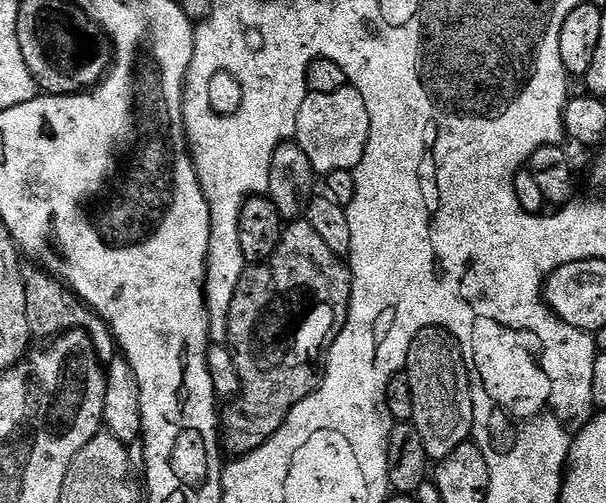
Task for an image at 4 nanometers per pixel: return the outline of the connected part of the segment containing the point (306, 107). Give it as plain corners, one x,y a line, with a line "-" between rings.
352,86
340,88
331,94
309,92
306,97
295,109
295,143
301,147
303,154
307,154
307,158
311,158
314,173
324,174
335,170
353,172
363,158
369,137
369,115
363,98

